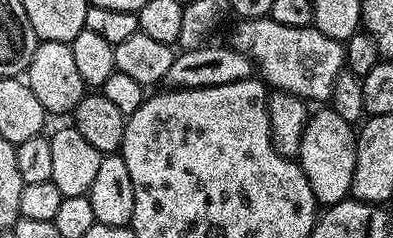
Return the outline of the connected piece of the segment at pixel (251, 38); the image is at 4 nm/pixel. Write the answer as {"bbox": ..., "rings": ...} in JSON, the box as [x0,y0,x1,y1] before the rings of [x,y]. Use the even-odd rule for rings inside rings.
{"bbox":[229,16,345,104],"rings":[[[270,16],[265,18],[244,18],[238,23],[235,35],[229,38],[230,45],[240,50],[245,57],[251,59],[258,77],[266,82],[268,87],[275,90],[284,90],[295,94],[308,103],[323,104],[328,101],[333,92],[333,84],[337,76],[345,68],[345,46],[344,43],[325,36],[315,25],[305,28],[288,28],[285,24],[277,24]]]}

